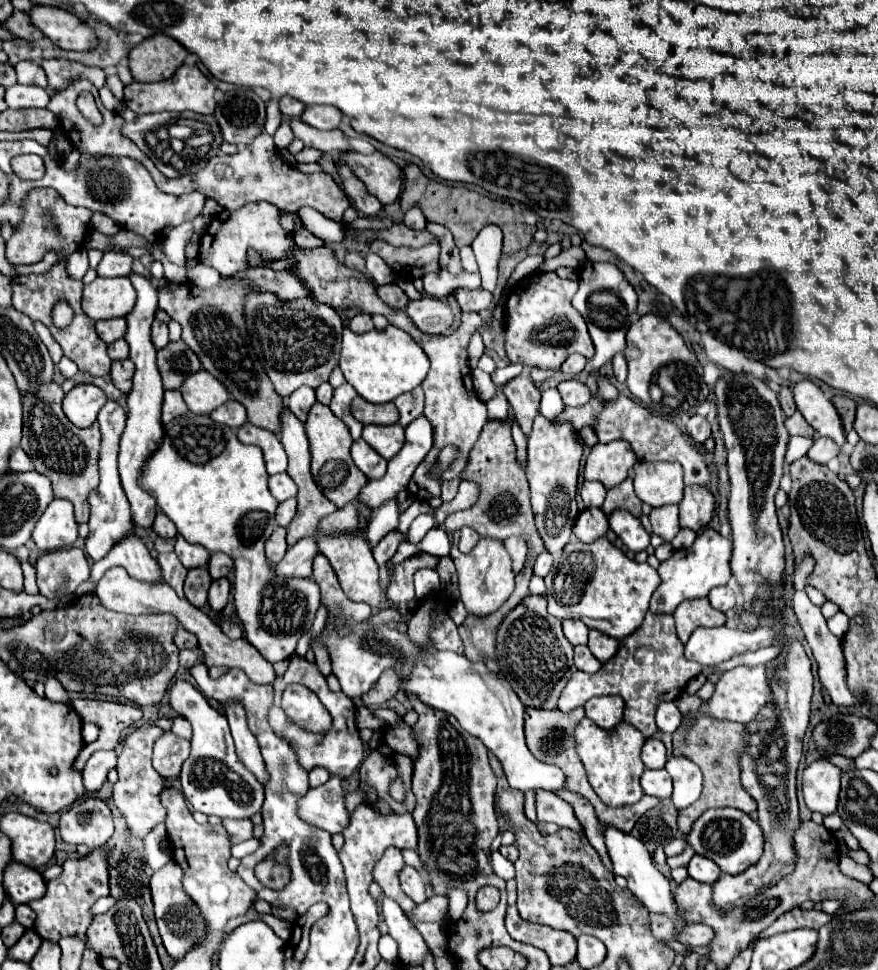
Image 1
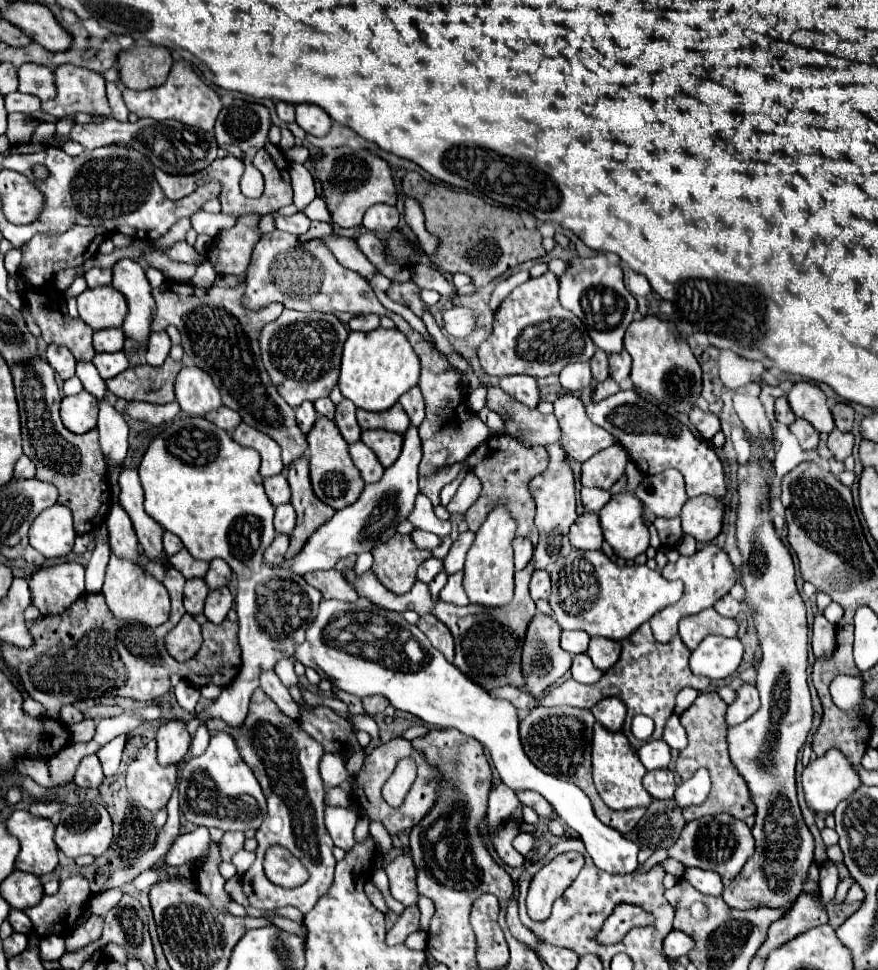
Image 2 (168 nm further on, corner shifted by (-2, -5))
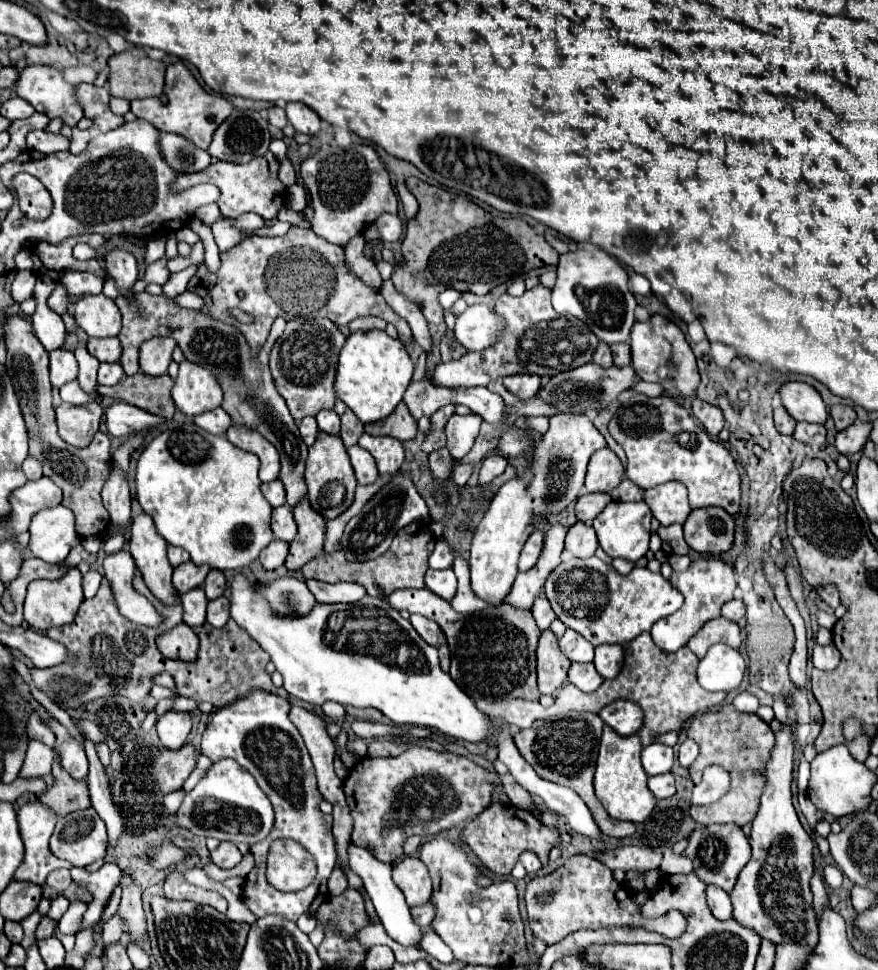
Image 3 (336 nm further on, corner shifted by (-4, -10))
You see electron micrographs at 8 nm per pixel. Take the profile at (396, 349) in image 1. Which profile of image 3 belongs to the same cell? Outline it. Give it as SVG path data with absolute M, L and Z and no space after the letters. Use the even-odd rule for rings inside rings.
M355 332L347 338L339 354L339 368L335 376L335 394L343 400L355 416L367 424L389 416L403 400L403 394L413 376L413 362L405 346L387 336L387 332Z

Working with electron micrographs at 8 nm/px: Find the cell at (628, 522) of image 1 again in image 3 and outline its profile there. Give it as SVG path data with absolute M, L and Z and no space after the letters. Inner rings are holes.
M611 502L605 510L593 520L593 528L597 532L601 548L611 558L623 558L629 562L637 562L649 550L649 526L651 526L651 510L641 502Z

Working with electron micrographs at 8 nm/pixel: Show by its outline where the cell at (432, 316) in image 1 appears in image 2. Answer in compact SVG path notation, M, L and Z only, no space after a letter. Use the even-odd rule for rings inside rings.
M457 305L443 313L443 327L447 329L447 333L451 333L453 337L459 337L459 339L473 333L475 323L477 323L477 315L469 307Z

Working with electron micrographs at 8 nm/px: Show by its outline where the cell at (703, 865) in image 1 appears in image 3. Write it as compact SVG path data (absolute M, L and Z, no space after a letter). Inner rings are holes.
M707 886L705 894L707 894L707 904L709 904L715 918L727 920L733 916L731 914L731 900L725 890L719 890L717 886Z

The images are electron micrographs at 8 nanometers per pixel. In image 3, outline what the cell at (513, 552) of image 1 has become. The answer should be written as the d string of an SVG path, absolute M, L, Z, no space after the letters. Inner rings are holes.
M533 532L527 538L527 542L521 550L521 556L519 556L519 572L527 572L529 568L535 566L537 558L541 554L541 548L543 548L543 536L545 536L545 532Z

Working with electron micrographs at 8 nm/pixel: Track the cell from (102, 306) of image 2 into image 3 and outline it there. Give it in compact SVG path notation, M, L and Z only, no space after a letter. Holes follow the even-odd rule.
M105 294L81 296L75 302L75 320L89 336L97 338L117 336L121 330L121 312Z

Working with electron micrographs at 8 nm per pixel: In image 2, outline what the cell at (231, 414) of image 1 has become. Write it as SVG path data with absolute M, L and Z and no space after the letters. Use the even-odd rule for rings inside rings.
M225 405L221 409L217 409L217 411L213 411L213 413L207 413L205 419L211 421L211 423L215 423L217 427L221 427L225 431L233 431L241 423L239 413L233 411L233 409L229 409L229 407L225 407Z

